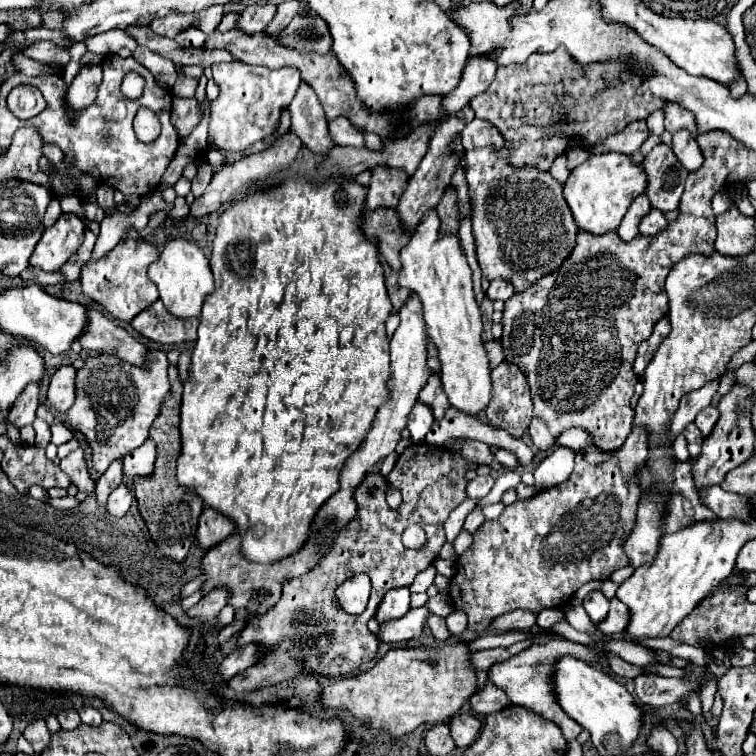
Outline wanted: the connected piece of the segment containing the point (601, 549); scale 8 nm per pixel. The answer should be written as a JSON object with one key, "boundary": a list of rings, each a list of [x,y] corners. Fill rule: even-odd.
{"boundary":[[[633,429],[621,449],[611,453],[611,459],[591,467],[581,453],[575,455],[575,471],[563,485],[539,491],[529,499],[517,499],[507,505],[499,519],[485,521],[473,535],[473,545],[457,559],[457,573],[451,579],[449,597],[455,609],[469,617],[467,629],[483,633],[491,621],[515,609],[529,609],[539,613],[543,609],[563,607],[571,601],[575,591],[591,579],[609,579],[619,567],[629,565],[623,545],[635,525],[635,511],[639,497],[637,473],[649,453],[649,433]]]}

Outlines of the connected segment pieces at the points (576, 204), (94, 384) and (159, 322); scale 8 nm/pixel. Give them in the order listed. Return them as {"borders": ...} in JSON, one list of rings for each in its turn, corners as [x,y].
{"borders":[[[[601,153],[589,155],[585,163],[575,167],[563,187],[563,195],[571,207],[577,225],[593,235],[603,235],[615,231],[625,217],[629,205],[645,193],[647,173],[639,163],[633,163],[629,155],[623,153]]],[[[149,351],[149,365],[145,369],[123,363],[111,355],[91,355],[85,361],[85,367],[77,373],[77,399],[67,411],[67,421],[85,435],[93,449],[93,467],[105,473],[111,461],[131,453],[149,437],[149,427],[159,415],[161,401],[169,391],[169,361],[163,351]]],[[[155,301],[151,307],[141,311],[133,321],[131,327],[141,333],[143,337],[163,343],[163,345],[177,345],[177,343],[195,343],[197,341],[197,325],[199,319],[177,319],[173,317],[161,301]]]]}

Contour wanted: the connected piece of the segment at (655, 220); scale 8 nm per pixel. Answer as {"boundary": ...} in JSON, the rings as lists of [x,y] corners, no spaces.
{"boundary":[[[653,209],[653,211],[649,213],[649,217],[645,217],[645,219],[641,221],[639,233],[641,233],[641,235],[657,235],[659,231],[667,229],[667,225],[669,225],[669,223],[667,223],[665,215],[663,215],[661,211]]]}

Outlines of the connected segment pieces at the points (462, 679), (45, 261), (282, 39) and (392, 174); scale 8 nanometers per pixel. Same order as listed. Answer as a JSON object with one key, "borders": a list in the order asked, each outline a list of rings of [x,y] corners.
{"borders":[[[[453,639],[439,647],[391,649],[363,675],[337,679],[325,687],[321,701],[333,709],[349,709],[355,717],[369,719],[373,727],[399,739],[423,723],[437,725],[451,719],[477,693],[477,671],[471,665],[471,655],[465,639]]],[[[63,213],[55,221],[55,225],[45,229],[41,241],[31,255],[31,265],[47,273],[61,269],[63,263],[81,247],[83,233],[83,221],[77,215]]],[[[317,15],[293,17],[289,27],[281,35],[277,35],[277,39],[279,43],[301,53],[327,53],[333,45],[327,23]]],[[[373,167],[373,177],[367,193],[367,209],[379,207],[397,207],[401,193],[409,181],[409,175],[403,169]]]]}

